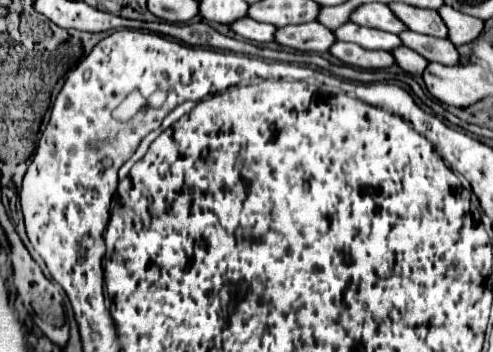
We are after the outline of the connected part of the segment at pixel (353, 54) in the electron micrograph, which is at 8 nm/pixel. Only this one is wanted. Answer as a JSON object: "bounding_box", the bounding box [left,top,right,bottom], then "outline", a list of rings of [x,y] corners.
{"bounding_box":[329,41,395,71],"outline":[[[335,41],[331,45],[329,53],[349,67],[359,67],[359,69],[367,69],[367,71],[387,69],[395,63],[395,59],[389,51],[369,51],[355,43],[343,43],[343,41]]]}

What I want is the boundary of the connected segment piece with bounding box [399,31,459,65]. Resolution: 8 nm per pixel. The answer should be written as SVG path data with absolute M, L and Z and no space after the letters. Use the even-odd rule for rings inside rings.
M413 31L399 33L399 39L405 47L417 51L427 61L437 61L441 65L459 63L459 53L449 39L437 39L437 37L429 37L429 35L421 35L421 33L413 33Z

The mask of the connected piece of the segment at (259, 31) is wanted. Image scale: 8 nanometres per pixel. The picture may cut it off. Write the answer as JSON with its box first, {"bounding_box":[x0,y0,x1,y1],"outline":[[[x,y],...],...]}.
{"bounding_box":[231,17,275,43],"outline":[[[241,17],[237,21],[233,21],[231,25],[231,31],[241,35],[243,39],[247,41],[255,41],[255,43],[267,43],[267,41],[273,41],[273,35],[275,35],[275,27],[267,25],[267,23],[257,23],[249,17]]]}

